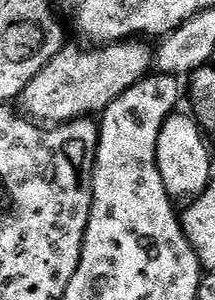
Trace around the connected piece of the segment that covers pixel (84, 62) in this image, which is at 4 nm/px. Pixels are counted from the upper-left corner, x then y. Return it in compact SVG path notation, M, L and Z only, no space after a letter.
M145 39L90 46L87 52L81 48L81 43L78 44L67 43L22 92L21 111L39 125L57 126L69 120L97 117L112 102L116 102L124 90L151 75L155 49L149 48Z

